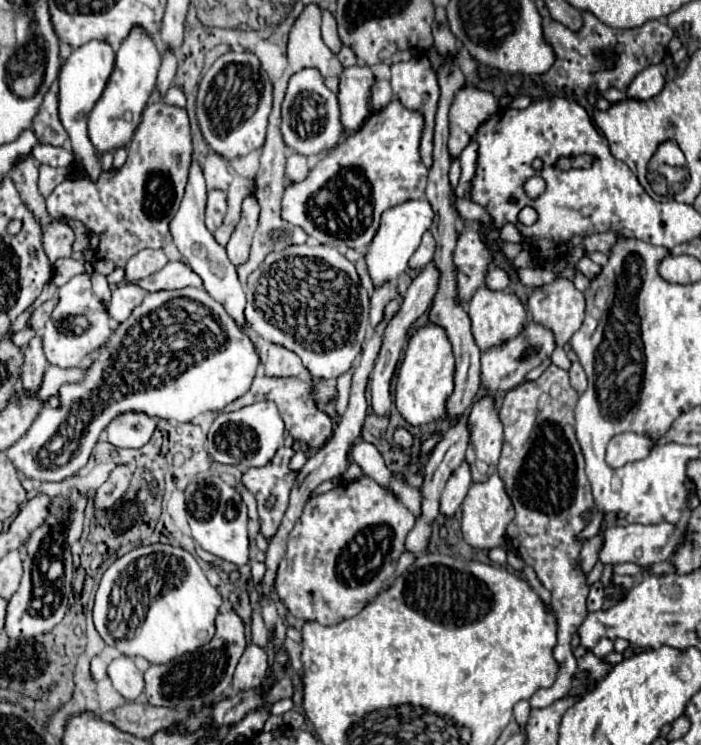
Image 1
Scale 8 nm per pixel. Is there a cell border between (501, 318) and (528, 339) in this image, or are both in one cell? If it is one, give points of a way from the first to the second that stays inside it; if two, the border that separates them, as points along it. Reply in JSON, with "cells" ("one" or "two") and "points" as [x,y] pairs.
{"cells":"two","points":[[481,352],[499,347],[506,343],[507,340],[514,339],[515,336],[520,335],[523,328],[526,328],[528,319]]}

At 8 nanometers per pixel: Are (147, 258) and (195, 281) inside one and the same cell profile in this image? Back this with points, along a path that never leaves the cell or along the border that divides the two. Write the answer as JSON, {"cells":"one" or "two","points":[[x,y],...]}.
{"cells":"two","points":[[137,282],[149,277],[152,273],[156,273],[156,271],[165,267],[169,261]]}

